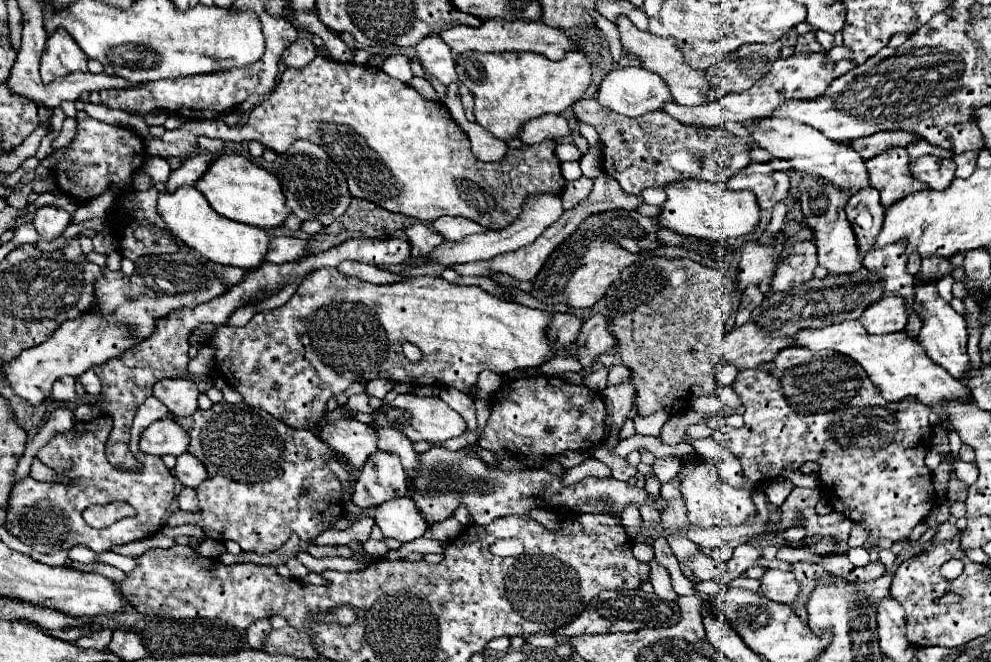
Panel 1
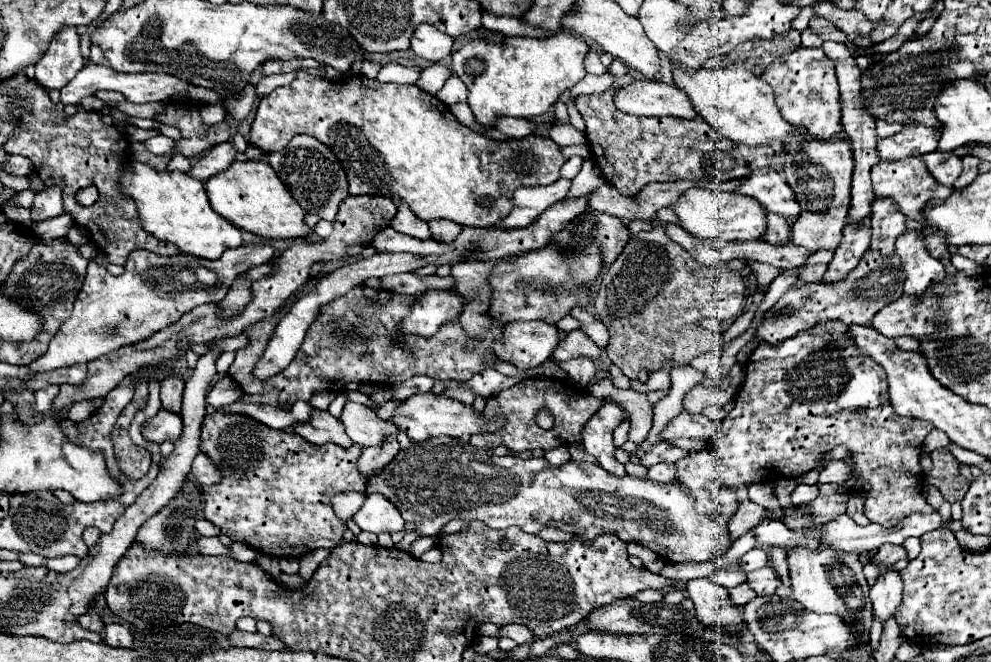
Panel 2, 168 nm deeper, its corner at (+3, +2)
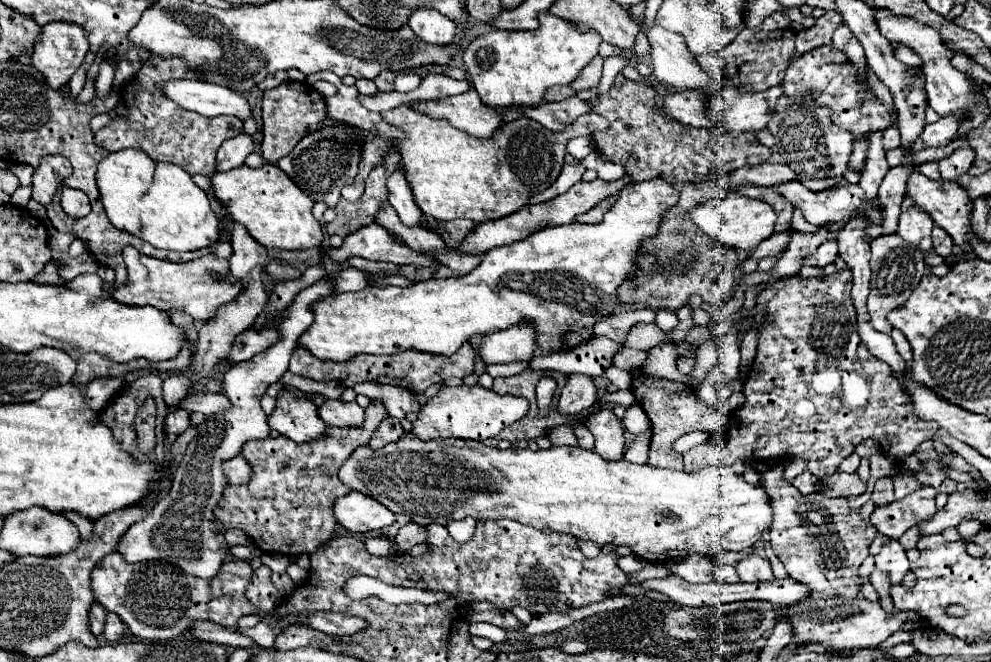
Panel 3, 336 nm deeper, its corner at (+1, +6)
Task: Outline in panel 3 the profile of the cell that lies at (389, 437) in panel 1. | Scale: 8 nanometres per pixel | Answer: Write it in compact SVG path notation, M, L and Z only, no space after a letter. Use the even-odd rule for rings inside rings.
M325 400L319 408L319 416L327 426L361 426L365 420L365 412L357 402L343 402L343 400Z

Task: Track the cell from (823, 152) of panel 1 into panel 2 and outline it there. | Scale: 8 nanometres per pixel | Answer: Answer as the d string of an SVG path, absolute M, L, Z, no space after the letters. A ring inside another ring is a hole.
M673 68L675 86L685 90L693 102L693 108L707 120L721 136L747 144L747 146L769 146L771 142L785 142L793 136L793 124L785 122L775 106L773 90L753 72L743 68L721 68L707 70L699 68L695 72L681 72Z

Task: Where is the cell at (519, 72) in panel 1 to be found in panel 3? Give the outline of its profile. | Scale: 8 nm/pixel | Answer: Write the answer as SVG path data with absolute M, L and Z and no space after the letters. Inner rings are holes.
M543 12L539 14L537 30L491 30L477 36L465 48L463 62L473 88L485 106L539 106L547 88L571 84L581 74L581 70L597 56L599 44L601 38L595 30L581 32L573 22Z

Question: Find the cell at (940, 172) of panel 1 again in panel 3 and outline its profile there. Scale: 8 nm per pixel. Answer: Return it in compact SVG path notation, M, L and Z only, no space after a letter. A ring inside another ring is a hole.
M971 146L957 148L949 158L943 158L939 162L943 180L955 180L963 176L973 166L973 160L975 160L975 150L971 150Z

